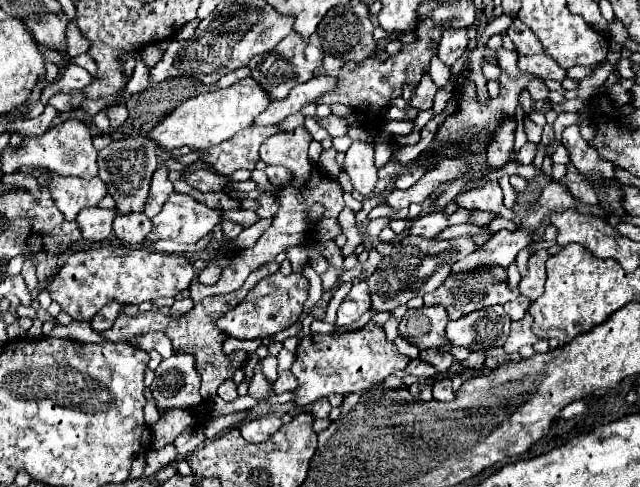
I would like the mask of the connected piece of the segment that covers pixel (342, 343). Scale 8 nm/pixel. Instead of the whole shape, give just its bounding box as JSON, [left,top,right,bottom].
[291,322,409,408]

